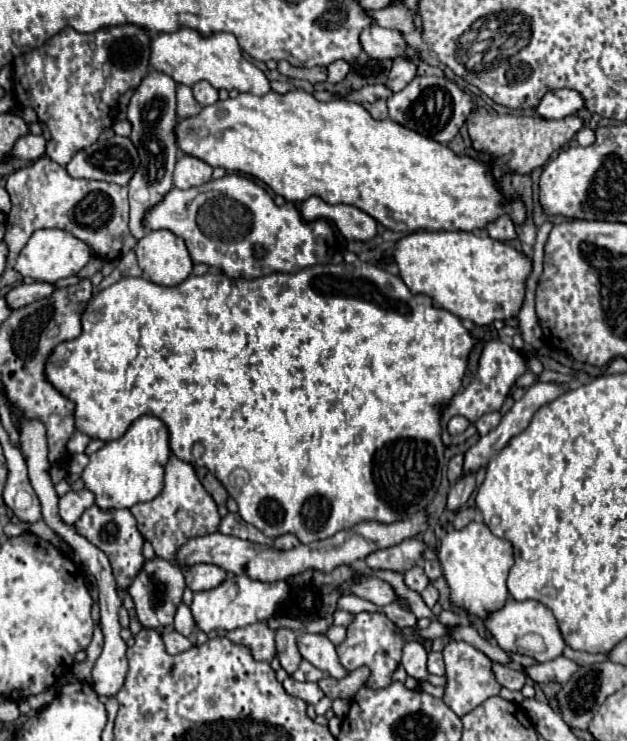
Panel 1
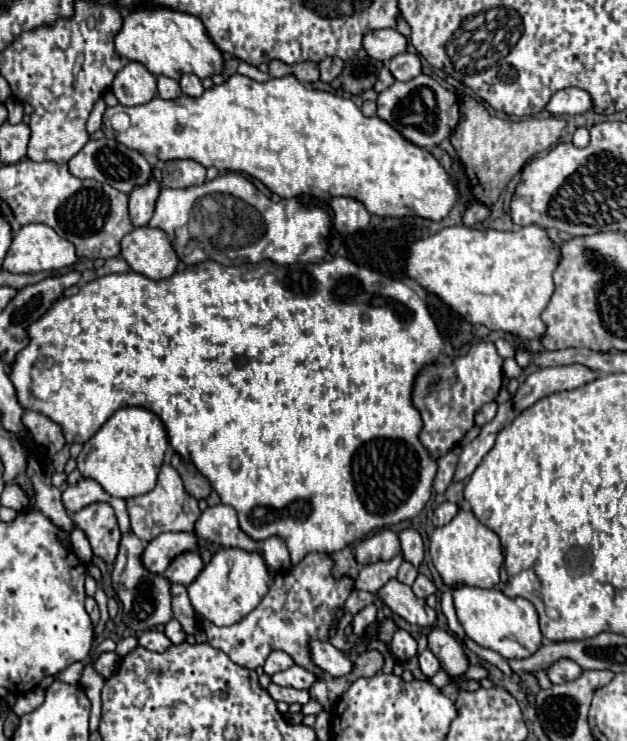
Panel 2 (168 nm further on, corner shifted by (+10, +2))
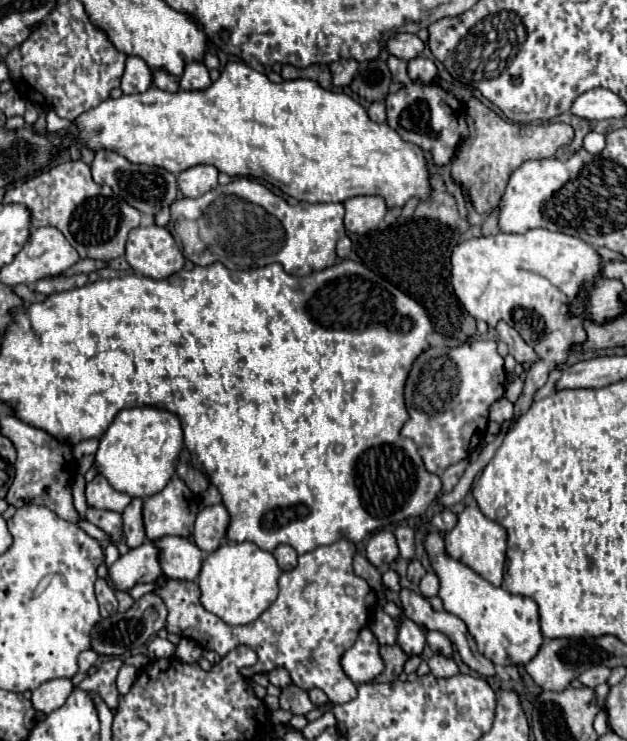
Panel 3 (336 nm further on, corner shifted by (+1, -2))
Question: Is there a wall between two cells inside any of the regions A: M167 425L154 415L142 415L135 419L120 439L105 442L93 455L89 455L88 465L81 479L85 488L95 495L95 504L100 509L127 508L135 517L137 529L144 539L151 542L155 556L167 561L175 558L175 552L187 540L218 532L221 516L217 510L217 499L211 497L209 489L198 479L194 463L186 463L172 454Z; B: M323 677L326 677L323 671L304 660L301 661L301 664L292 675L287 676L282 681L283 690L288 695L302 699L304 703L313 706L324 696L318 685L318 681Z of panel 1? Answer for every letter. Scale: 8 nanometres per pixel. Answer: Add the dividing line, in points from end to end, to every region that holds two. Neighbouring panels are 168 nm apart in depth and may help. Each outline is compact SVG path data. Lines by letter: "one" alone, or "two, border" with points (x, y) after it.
A: two, border (172, 454), (164, 464), (163, 486), (160, 491), (152, 499), (137, 502), (129, 508)
B: two, border (289, 676), (300, 681), (317, 682)

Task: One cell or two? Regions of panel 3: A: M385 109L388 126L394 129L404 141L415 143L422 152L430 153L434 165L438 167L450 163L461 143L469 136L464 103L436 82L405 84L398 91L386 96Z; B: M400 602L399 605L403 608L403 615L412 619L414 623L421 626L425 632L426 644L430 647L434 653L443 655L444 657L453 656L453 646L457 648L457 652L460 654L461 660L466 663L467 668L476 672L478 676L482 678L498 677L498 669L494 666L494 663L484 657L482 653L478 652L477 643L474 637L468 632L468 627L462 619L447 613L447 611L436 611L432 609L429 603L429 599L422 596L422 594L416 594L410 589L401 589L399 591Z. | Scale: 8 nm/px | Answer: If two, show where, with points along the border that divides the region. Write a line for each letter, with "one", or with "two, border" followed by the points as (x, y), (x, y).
A: one
B: two, border (426, 631), (428, 629), (439, 630), (453, 645)

